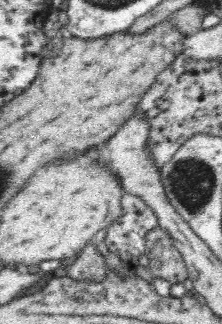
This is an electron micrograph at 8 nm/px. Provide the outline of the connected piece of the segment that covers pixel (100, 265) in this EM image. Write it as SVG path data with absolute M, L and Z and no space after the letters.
M92 239L77 254L74 262L67 268L67 276L74 280L102 280L106 270L103 254L97 249L98 242Z

